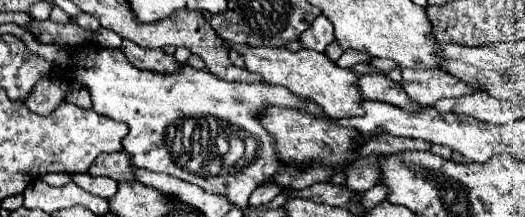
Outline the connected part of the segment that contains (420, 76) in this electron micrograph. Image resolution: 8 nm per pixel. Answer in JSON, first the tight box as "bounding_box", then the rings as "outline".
{"bounding_box":[402,70,474,106],"outline":[[[402,70],[402,88],[420,106],[432,106],[442,98],[474,92],[466,82],[446,70]]]}

